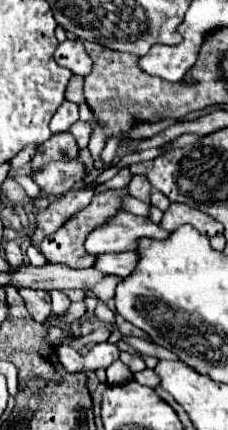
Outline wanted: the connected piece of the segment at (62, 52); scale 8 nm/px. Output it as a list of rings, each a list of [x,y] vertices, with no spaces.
[[[64,41],[58,45],[54,59],[58,65],[70,69],[74,75],[88,75],[92,69],[92,59],[88,57],[82,41]]]

